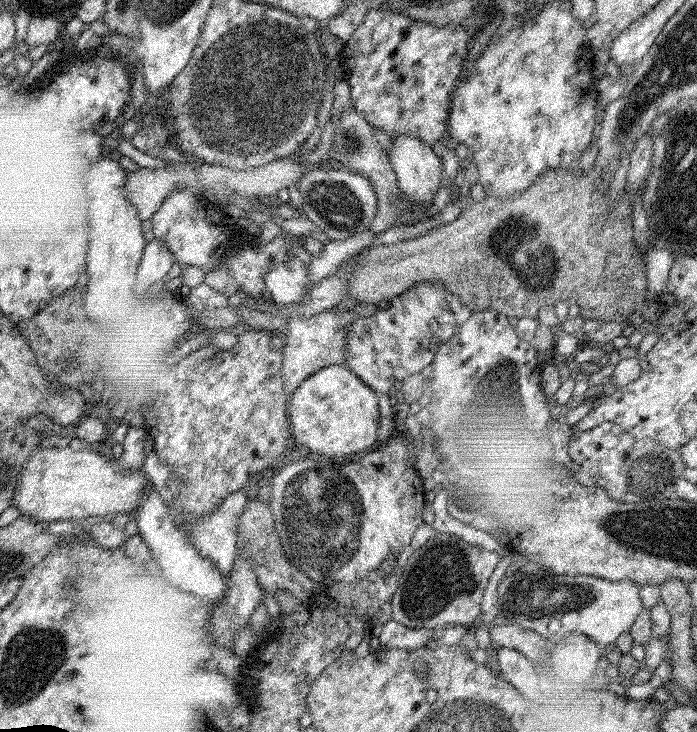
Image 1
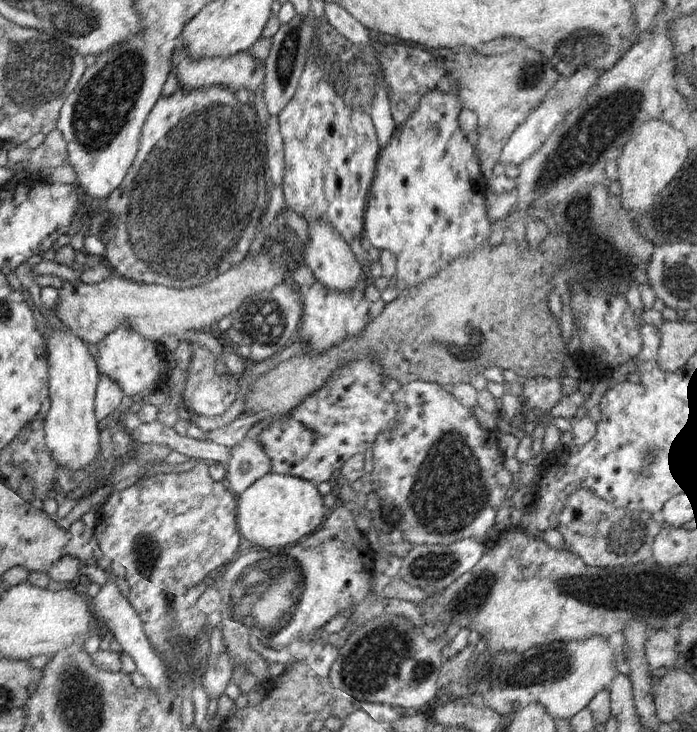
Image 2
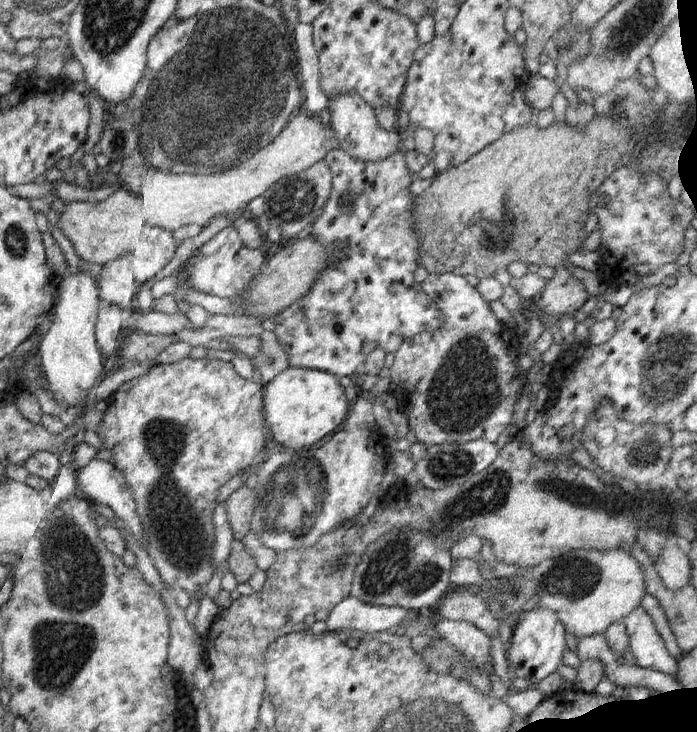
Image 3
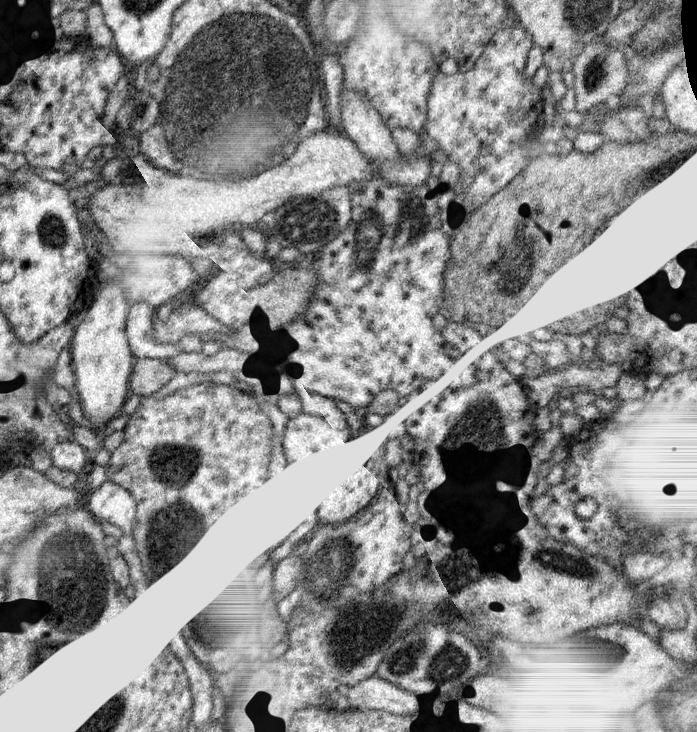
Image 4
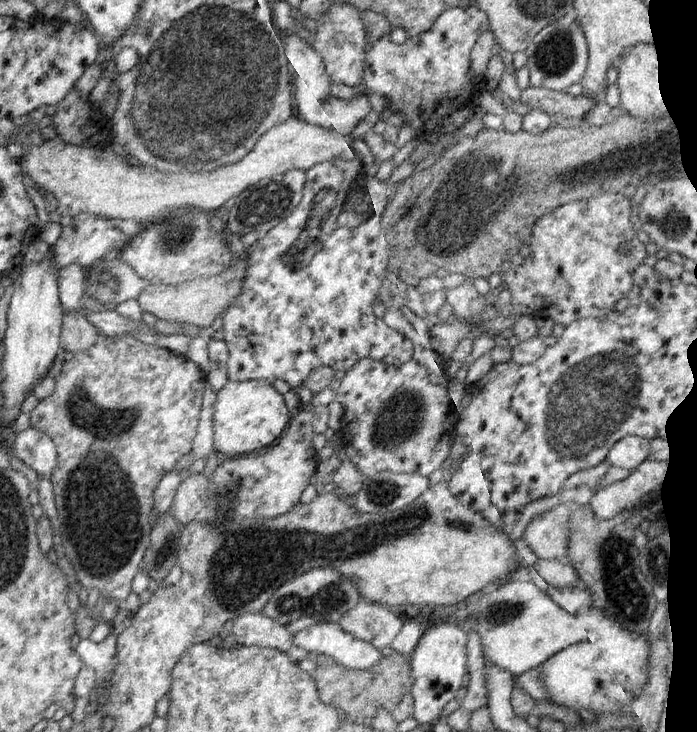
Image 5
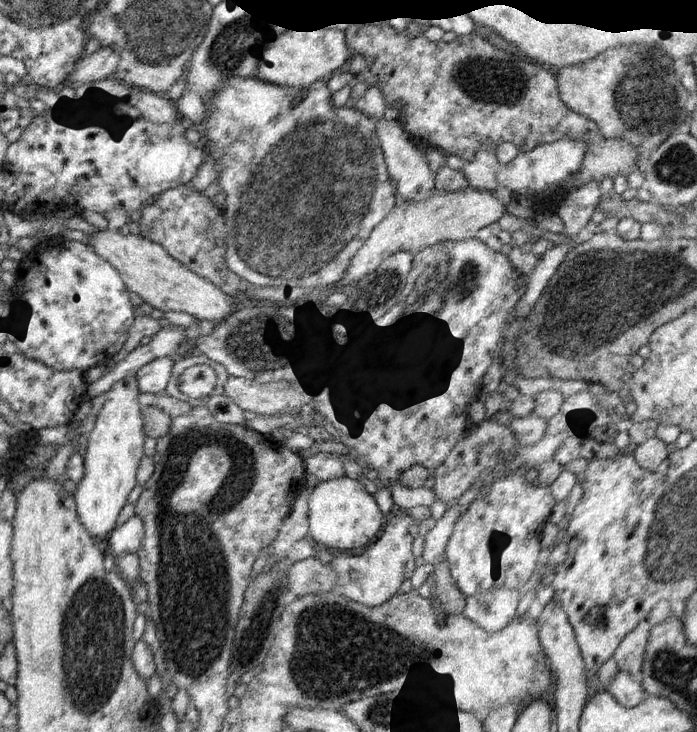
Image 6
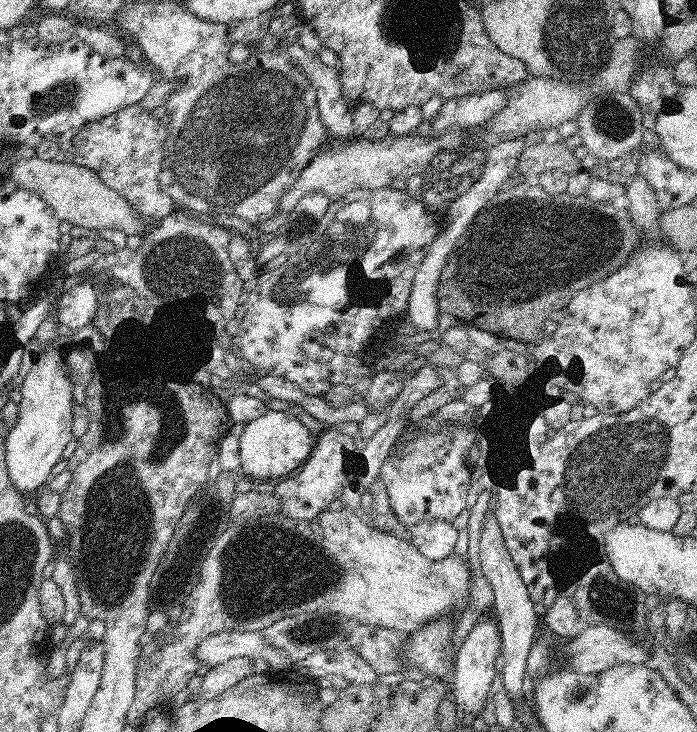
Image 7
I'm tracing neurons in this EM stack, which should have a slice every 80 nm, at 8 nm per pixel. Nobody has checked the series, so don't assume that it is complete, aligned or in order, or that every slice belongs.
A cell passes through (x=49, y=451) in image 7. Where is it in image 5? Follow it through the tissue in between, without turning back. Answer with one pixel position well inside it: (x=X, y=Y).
(x=35, y=318)

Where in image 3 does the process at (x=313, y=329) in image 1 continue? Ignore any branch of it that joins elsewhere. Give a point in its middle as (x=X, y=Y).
(x=273, y=360)

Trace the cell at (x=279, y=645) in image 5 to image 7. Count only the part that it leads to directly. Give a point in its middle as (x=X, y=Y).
(x=218, y=649)

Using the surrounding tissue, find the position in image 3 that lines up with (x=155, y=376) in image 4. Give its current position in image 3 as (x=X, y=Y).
(x=137, y=351)

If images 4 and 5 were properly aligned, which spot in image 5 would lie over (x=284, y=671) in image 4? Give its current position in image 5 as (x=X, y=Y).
(x=176, y=601)

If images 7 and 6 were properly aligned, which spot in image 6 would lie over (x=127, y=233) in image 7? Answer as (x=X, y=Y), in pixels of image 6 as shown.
(x=199, y=312)

